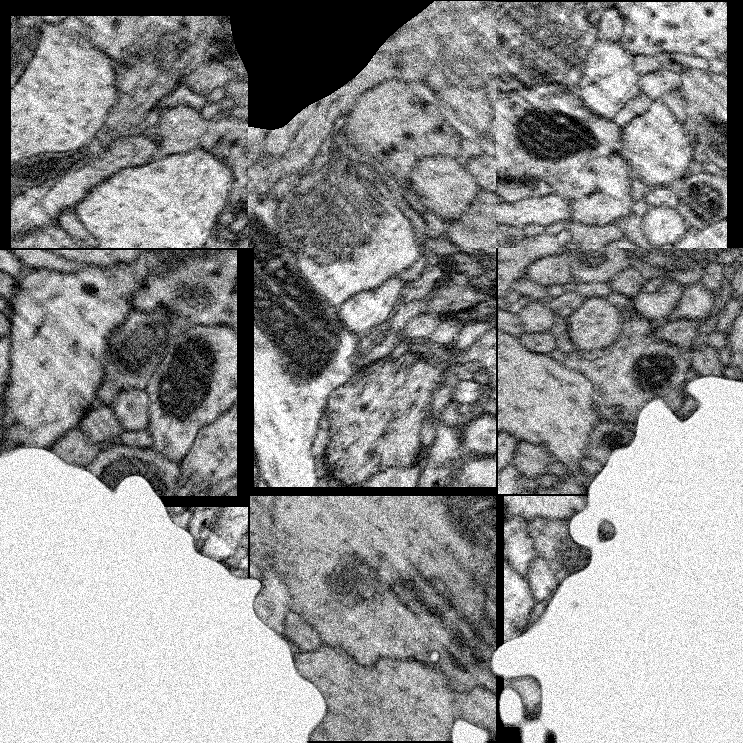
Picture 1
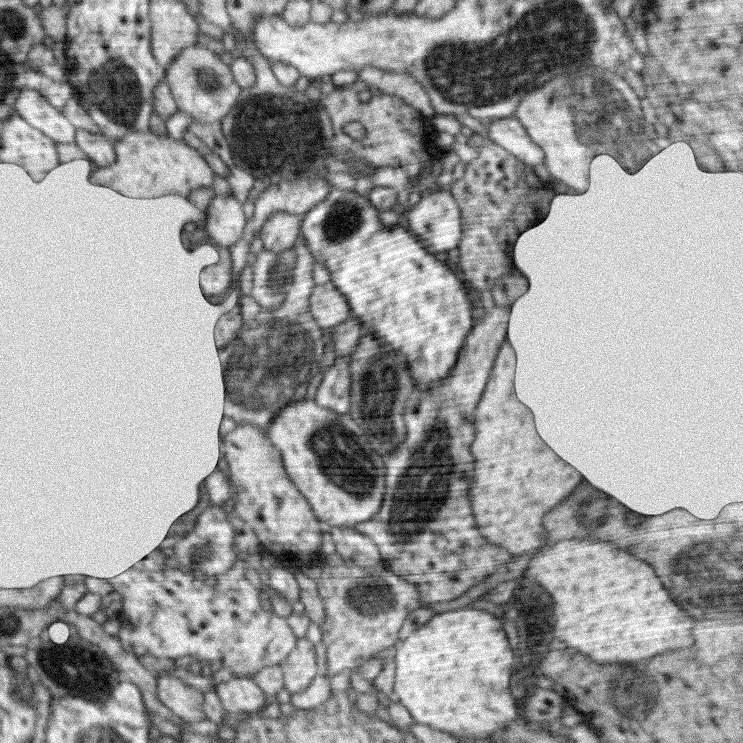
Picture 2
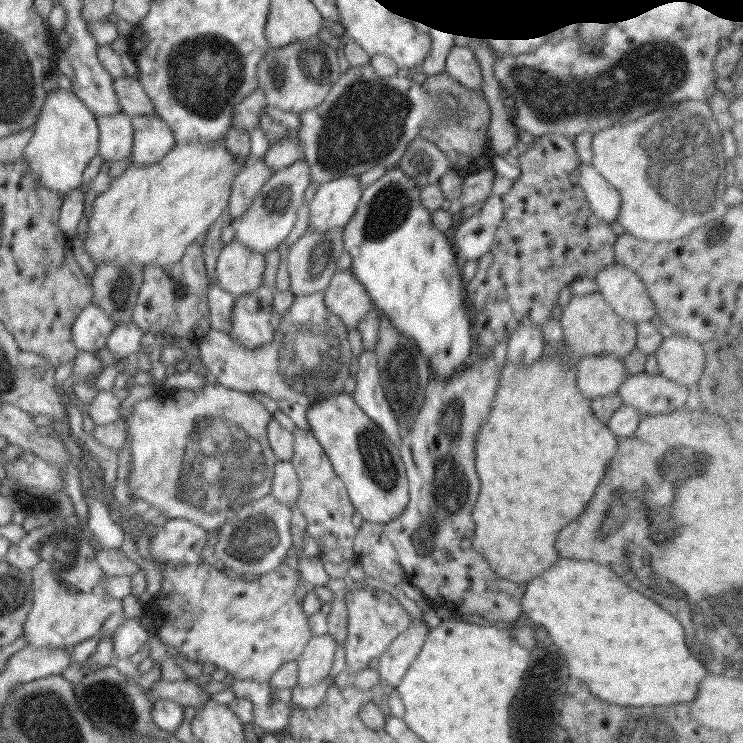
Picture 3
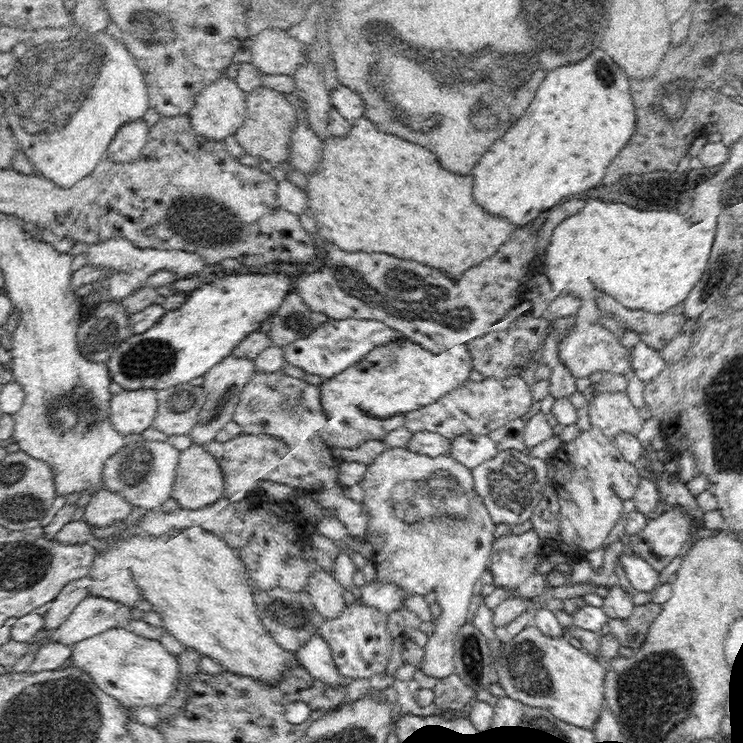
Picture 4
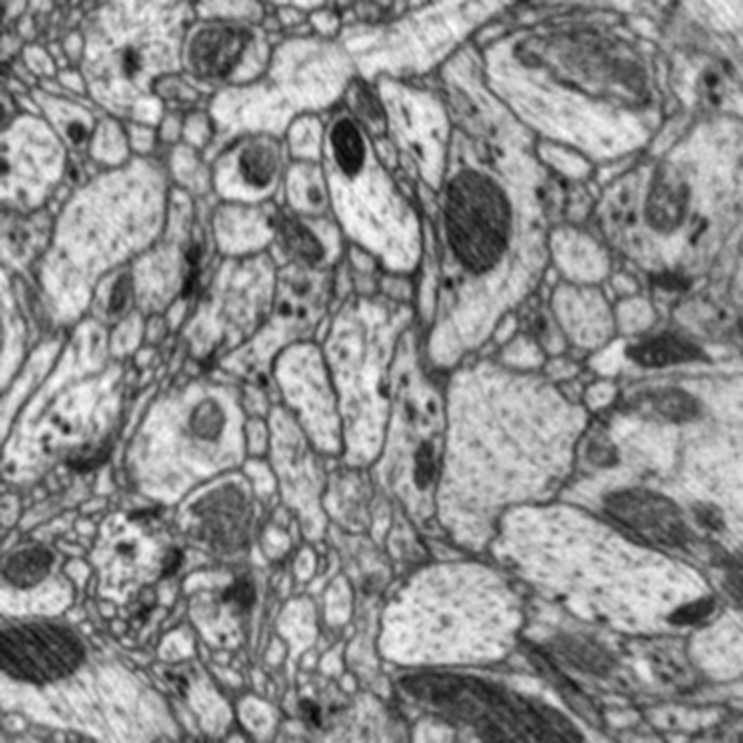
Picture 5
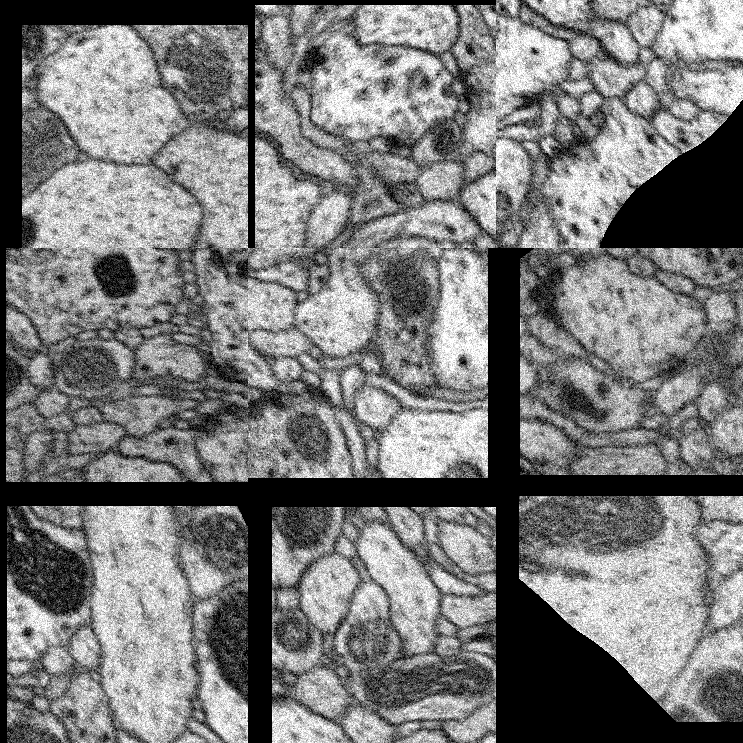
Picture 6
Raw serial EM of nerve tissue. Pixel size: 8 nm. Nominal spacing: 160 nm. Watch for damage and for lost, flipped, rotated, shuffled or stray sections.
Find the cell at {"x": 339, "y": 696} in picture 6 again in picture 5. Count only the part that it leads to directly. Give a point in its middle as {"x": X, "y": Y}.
{"x": 305, "y": 188}

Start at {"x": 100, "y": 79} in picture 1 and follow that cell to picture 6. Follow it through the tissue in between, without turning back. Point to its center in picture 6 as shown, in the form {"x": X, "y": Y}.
{"x": 94, "y": 212}

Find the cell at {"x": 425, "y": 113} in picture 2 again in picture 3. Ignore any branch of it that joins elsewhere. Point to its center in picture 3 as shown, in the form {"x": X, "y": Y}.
{"x": 460, "y": 64}

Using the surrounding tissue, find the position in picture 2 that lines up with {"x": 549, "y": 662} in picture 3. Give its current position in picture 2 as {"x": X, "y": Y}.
{"x": 539, "y": 630}

